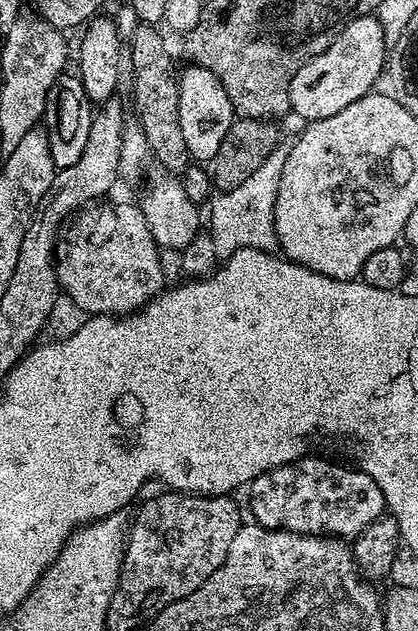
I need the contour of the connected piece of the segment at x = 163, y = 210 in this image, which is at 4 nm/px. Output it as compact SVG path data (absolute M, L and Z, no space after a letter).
M130 120L122 129L120 174L123 179L138 178L145 170L147 190L142 194L140 205L148 220L148 228L152 232L152 236L157 238L163 247L171 246L174 252L180 252L185 246L192 244L192 240L200 232L200 226L198 226L200 207L192 200L188 200L181 179L170 174L155 161L142 127L137 121Z

